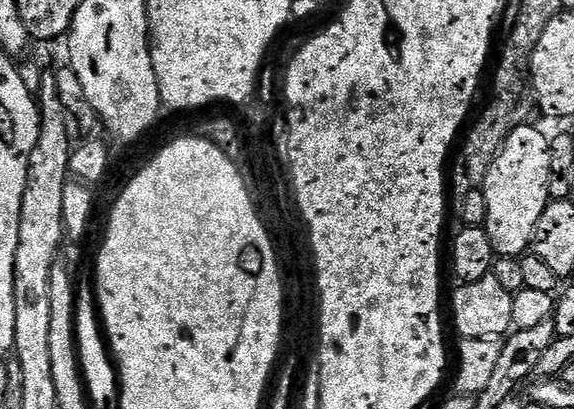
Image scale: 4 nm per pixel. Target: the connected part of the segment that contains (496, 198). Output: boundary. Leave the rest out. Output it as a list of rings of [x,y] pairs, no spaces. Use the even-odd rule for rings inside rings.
[[[533,123],[515,127],[507,143],[503,143],[495,163],[491,163],[491,171],[487,171],[483,186],[487,199],[487,219],[483,228],[491,239],[491,247],[497,257],[520,258],[530,252],[539,215],[543,215],[551,200],[549,142],[550,138],[544,137]]]

